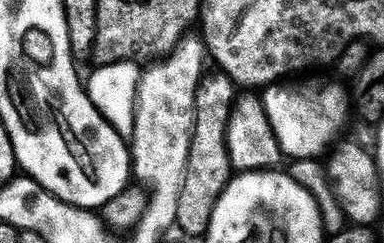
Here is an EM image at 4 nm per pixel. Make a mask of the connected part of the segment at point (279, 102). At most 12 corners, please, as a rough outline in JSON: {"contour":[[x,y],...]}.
{"contour":[[342,86],[265,87],[287,159],[317,159],[352,114]]}

